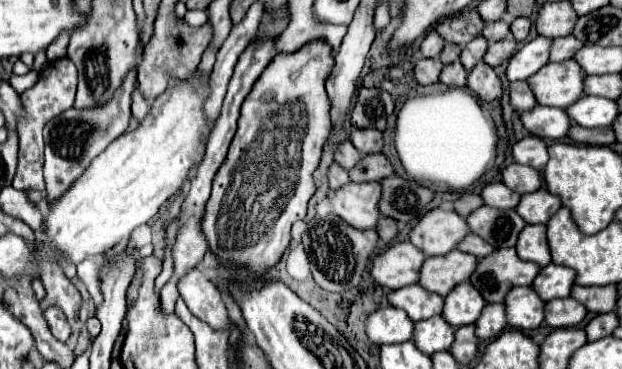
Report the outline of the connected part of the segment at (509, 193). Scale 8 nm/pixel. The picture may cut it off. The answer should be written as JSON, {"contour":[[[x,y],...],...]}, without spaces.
{"contour":[[[493,182],[493,184],[487,184],[483,190],[481,190],[481,196],[485,200],[487,206],[493,206],[493,208],[515,208],[521,200],[521,194],[507,188],[503,182]]]}

